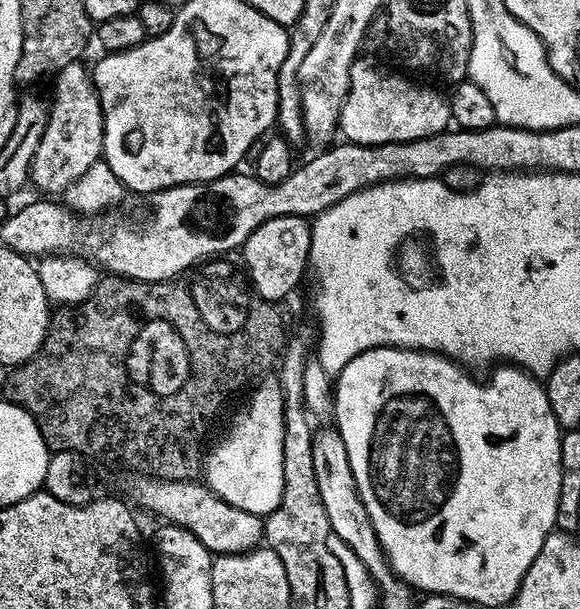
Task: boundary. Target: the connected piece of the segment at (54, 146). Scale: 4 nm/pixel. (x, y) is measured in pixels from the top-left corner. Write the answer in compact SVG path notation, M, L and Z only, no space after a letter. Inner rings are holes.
M76 62L65 66L57 73L54 80L55 97L50 97L49 100L45 134L37 142L37 154L31 160L30 183L36 184L43 191L40 193L43 194L66 193L70 184L77 182L77 178L81 178L81 174L85 174L85 170L89 170L89 166L100 163L103 155L103 111L95 83L91 81L88 65Z

